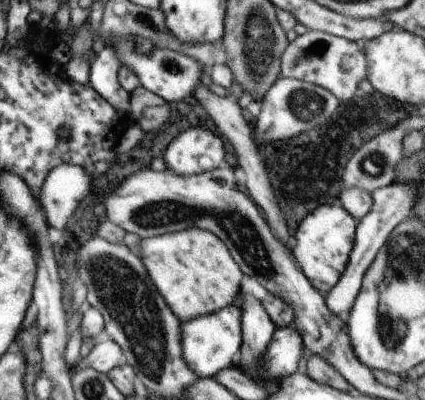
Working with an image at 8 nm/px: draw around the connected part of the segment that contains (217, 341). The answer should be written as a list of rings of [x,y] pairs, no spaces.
[[[232,305],[211,313],[196,317],[192,321],[181,321],[182,357],[198,378],[212,378],[222,369],[237,365],[237,359],[242,347],[242,329],[240,323],[240,308]]]

